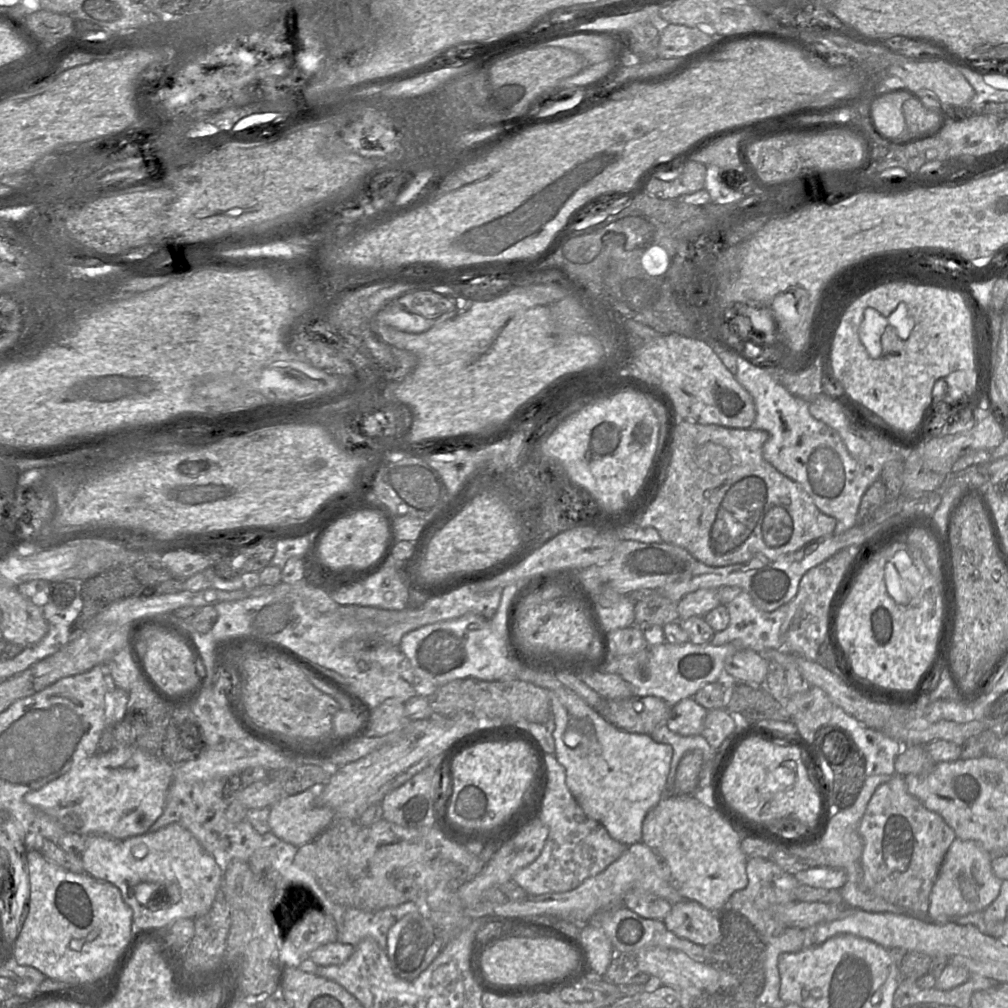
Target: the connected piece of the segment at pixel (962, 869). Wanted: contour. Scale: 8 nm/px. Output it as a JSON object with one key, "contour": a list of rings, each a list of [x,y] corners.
{"contour":[[[956,838],[946,853],[933,884],[928,917],[934,923],[946,923],[952,917],[983,912],[998,897],[1003,881],[994,875],[992,860],[989,852],[980,844]]]}

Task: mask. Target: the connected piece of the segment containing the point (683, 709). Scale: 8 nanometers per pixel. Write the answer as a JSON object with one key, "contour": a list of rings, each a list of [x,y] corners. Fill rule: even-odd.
{"contour":[[[685,698],[671,708],[667,726],[683,736],[701,735],[707,713],[708,710],[693,698]]]}

